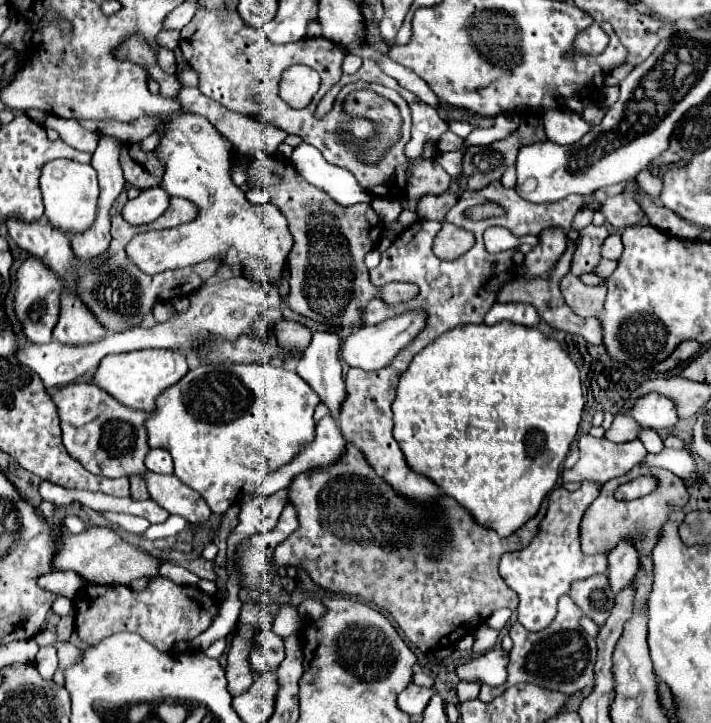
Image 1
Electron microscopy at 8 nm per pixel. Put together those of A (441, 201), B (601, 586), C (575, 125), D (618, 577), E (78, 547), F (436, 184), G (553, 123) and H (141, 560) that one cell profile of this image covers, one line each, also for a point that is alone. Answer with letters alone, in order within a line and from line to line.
A
B
C G
D
E H
F

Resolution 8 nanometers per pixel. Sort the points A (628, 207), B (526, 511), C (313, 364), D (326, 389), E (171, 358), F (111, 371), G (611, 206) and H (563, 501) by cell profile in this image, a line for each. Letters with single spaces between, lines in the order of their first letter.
A G
B
C D
E F
H

